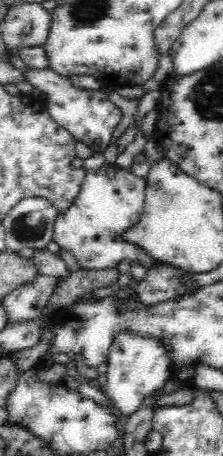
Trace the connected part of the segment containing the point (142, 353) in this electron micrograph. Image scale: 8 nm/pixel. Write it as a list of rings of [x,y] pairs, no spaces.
[[[119,332],[115,336],[107,361],[107,385],[103,391],[111,400],[112,407],[125,417],[129,417],[131,413],[139,409],[139,405],[147,396],[161,390],[165,383],[171,381],[174,376],[167,350],[163,349],[163,344],[153,338],[131,332]]]

